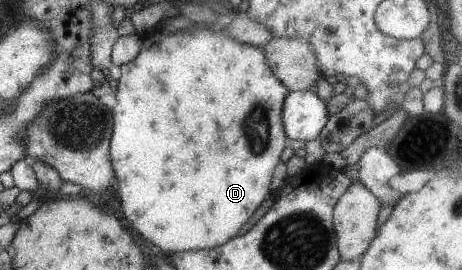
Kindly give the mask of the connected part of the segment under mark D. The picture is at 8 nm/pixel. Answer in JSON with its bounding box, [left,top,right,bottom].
[110,23,290,254]

